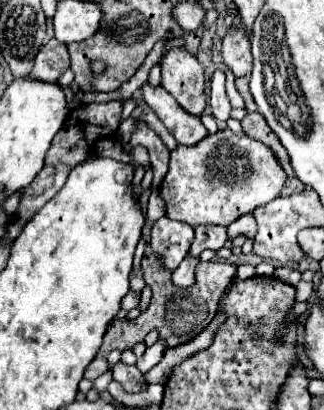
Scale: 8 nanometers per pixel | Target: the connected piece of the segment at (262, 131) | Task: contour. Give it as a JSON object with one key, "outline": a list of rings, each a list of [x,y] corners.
{"outline":[[[251,112],[241,120],[243,132],[263,144],[267,144],[267,148],[271,148],[275,152],[275,158],[279,160],[281,168],[287,172],[287,178],[293,178],[293,170],[289,166],[289,156],[287,150],[283,150],[283,146],[279,144],[275,132],[271,132],[271,128],[267,128],[267,122],[263,120],[263,116],[259,116],[259,112]]]}

